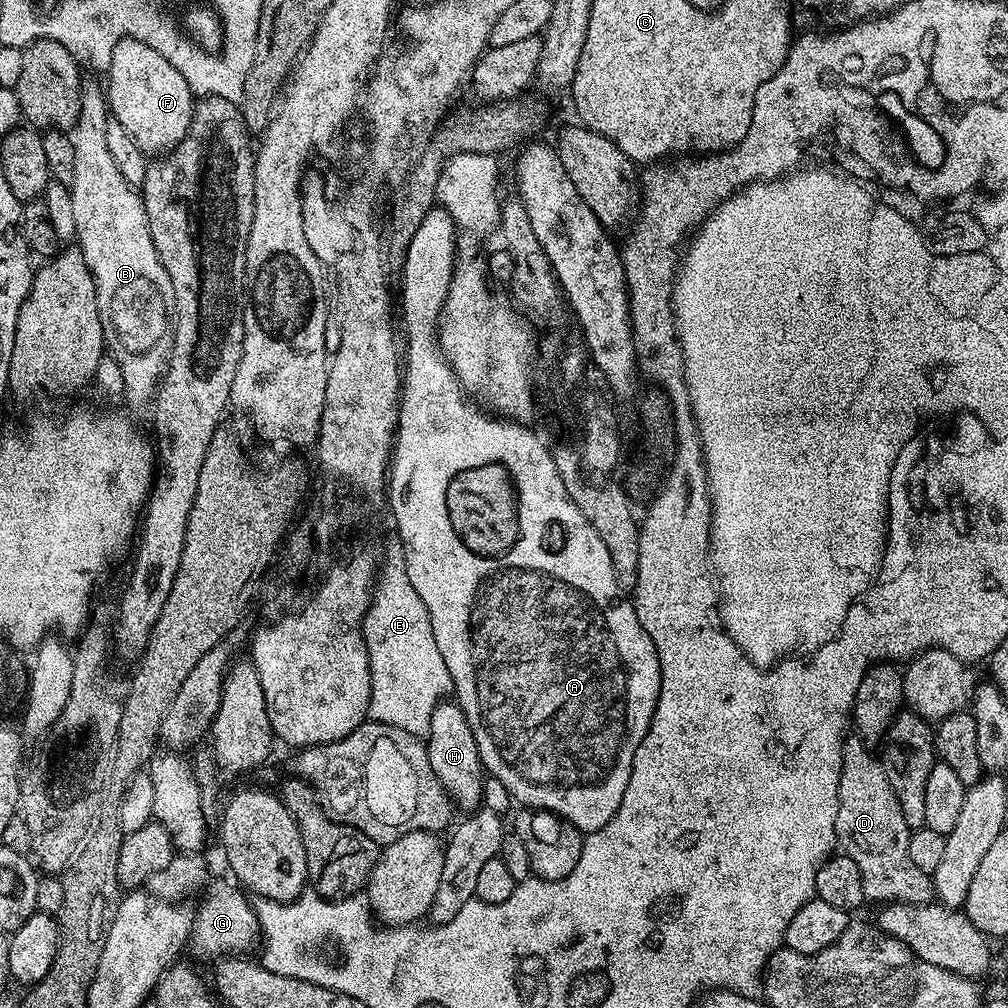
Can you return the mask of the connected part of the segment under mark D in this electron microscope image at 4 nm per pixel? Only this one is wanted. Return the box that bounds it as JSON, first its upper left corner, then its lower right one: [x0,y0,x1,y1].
[836,734,934,905]

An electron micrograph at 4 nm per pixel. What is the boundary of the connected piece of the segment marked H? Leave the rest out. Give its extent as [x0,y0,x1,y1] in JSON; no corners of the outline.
[426,702,486,810]

